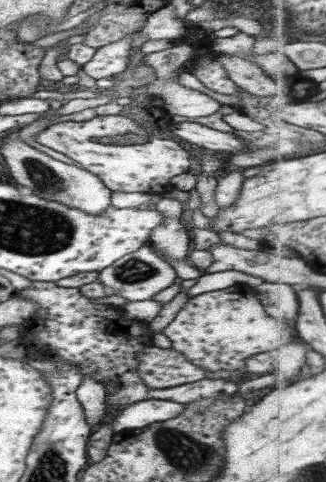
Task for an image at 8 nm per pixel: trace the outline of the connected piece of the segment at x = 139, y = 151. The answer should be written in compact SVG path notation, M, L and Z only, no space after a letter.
M103 115L93 117L91 121L67 121L47 126L34 137L34 143L49 148L55 152L67 156L74 160L81 169L89 171L95 175L110 191L125 191L133 193L162 194L171 191L170 185L172 177L181 173L186 173L189 169L189 155L183 151L177 143L167 139L157 139L149 137L149 143L143 145L101 145L101 143L91 143L91 137L113 137L121 133L137 133L137 135L147 135L141 127L137 127L131 119L121 117L121 115Z

